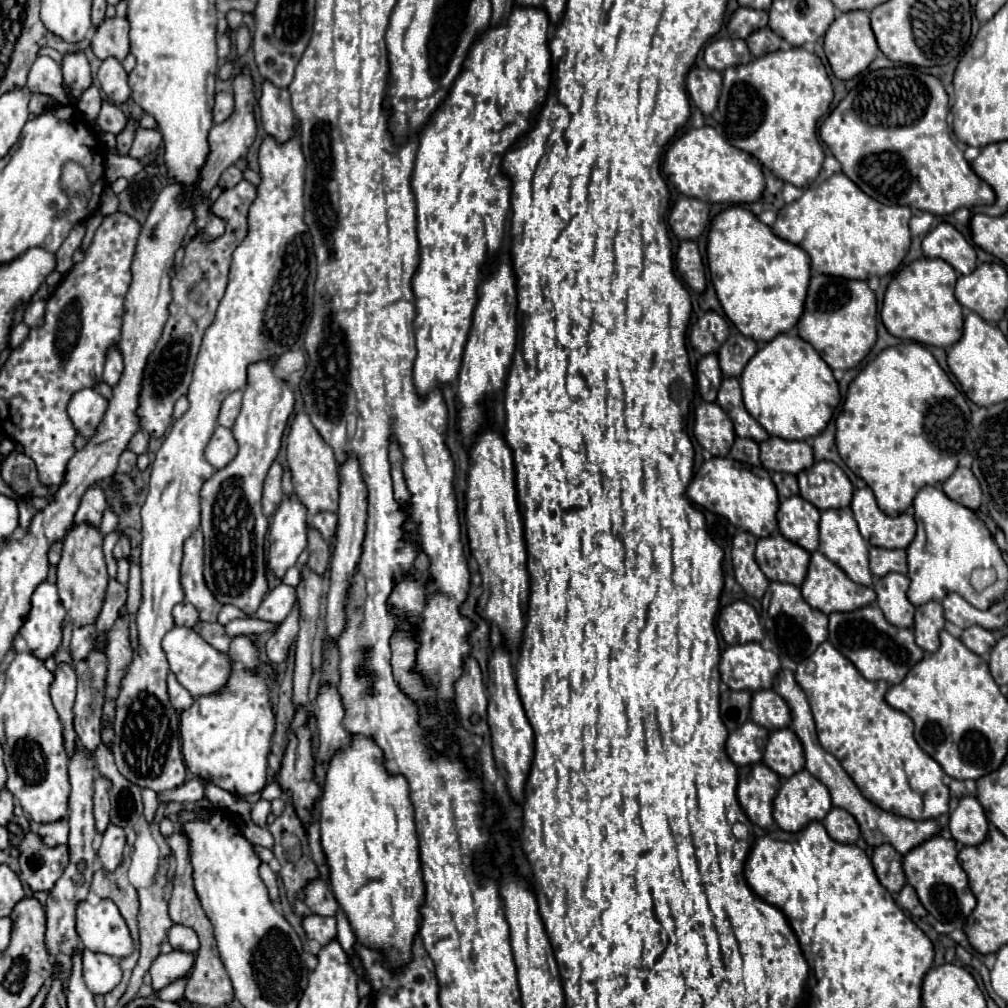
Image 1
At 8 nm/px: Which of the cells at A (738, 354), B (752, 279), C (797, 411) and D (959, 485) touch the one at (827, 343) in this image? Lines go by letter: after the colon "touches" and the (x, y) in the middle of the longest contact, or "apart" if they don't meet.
A: apart
B: touches (805, 299)
C: touches (816, 350)
D: apart

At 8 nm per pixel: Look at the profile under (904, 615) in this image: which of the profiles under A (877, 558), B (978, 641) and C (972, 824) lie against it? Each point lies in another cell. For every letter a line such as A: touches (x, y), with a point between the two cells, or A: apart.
A: touches (891, 572)
B: apart
C: apart

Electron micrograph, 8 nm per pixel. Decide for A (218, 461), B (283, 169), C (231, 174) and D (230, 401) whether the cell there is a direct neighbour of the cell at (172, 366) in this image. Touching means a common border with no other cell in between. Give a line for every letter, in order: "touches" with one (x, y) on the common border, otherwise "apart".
A: apart
B: touches (224, 290)
C: touches (234, 185)
D: apart

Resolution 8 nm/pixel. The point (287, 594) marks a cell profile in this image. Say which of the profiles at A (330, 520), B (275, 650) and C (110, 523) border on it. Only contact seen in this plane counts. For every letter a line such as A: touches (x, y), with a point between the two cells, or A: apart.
A: apart
B: touches (288, 614)
C: apart

